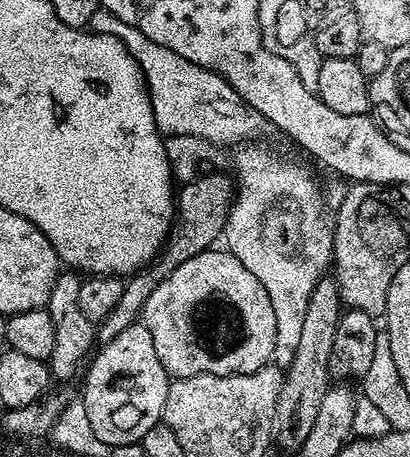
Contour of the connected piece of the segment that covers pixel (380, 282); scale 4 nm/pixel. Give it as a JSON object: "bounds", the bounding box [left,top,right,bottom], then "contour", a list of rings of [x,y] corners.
{"bounds":[333,182,393,318],"contour":[[[357,182],[350,188],[353,189],[342,198],[341,208],[339,204],[335,212],[335,231],[333,234],[333,264],[335,265],[335,272],[337,268],[335,279],[339,286],[339,294],[346,305],[363,311],[374,318],[381,318],[385,314],[387,294],[391,290],[393,275],[390,274],[389,270],[383,270],[383,268],[367,268],[365,272],[359,272],[363,240],[361,240],[361,234],[357,234],[357,228],[355,228],[355,210],[357,210],[359,202],[363,200],[363,194],[367,190],[375,190],[375,184]]]}

